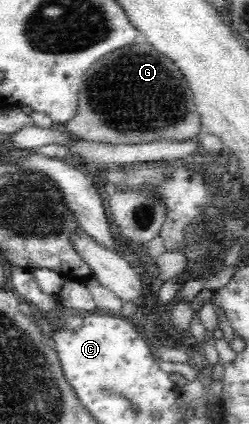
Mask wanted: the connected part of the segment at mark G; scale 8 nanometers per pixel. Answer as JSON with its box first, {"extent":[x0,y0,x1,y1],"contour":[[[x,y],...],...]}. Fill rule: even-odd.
{"extent":[64,34,205,146],"contour":[[[141,34],[133,46],[115,50],[90,66],[77,90],[76,118],[64,129],[85,140],[139,144],[175,141],[199,146],[205,135],[194,94],[181,69],[153,50]]]}

